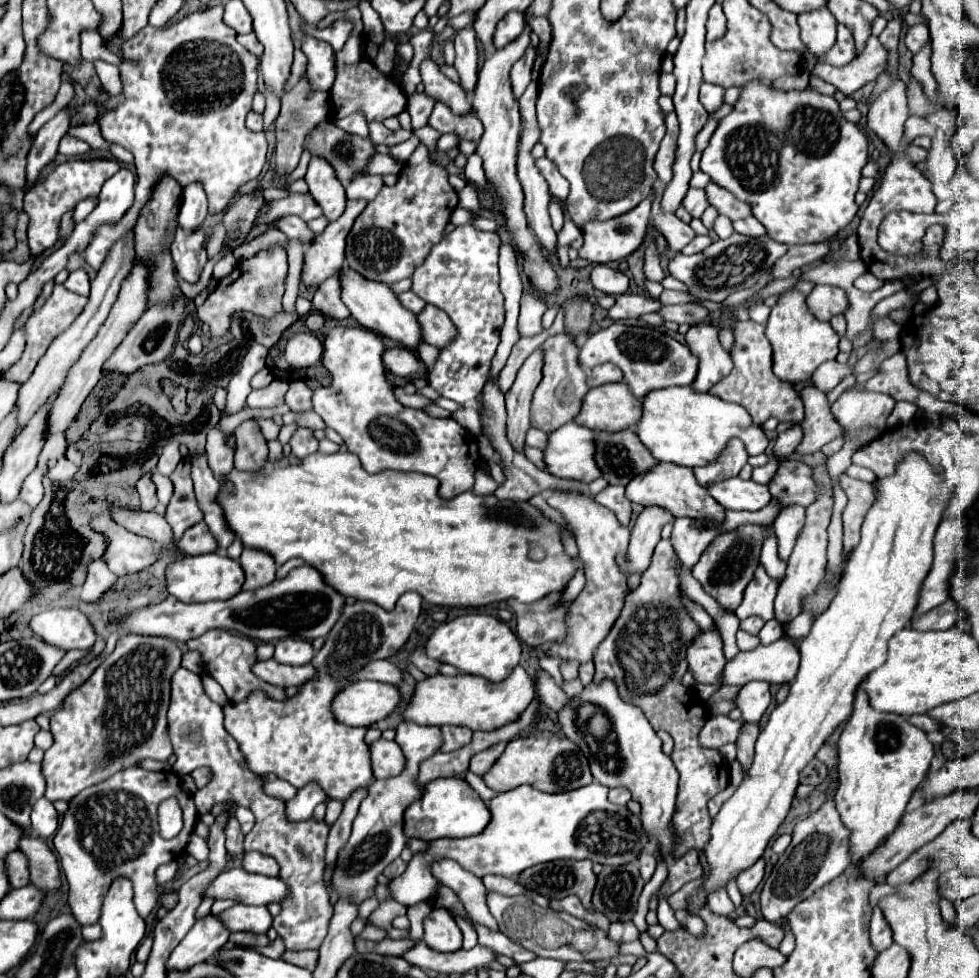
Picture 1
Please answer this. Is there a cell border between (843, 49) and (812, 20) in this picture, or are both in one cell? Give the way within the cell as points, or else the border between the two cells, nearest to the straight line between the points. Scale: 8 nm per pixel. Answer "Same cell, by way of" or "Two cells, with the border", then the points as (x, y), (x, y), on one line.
Two cells, with the border (822, 61), (823, 57), (826, 57), (826, 54), (831, 50), (831, 47), (835, 45), (838, 24)

